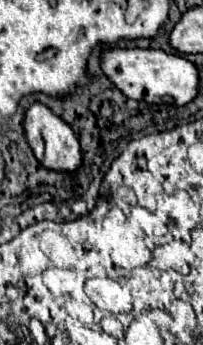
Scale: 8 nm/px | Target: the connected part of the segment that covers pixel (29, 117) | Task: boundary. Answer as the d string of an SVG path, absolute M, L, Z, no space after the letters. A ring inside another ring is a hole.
M32 102L28 106L24 116L24 132L26 132L30 148L34 150L34 156L40 160L42 166L52 170L64 170L64 172L72 172L80 166L82 152L72 128L60 116L56 116L48 106L40 102Z

